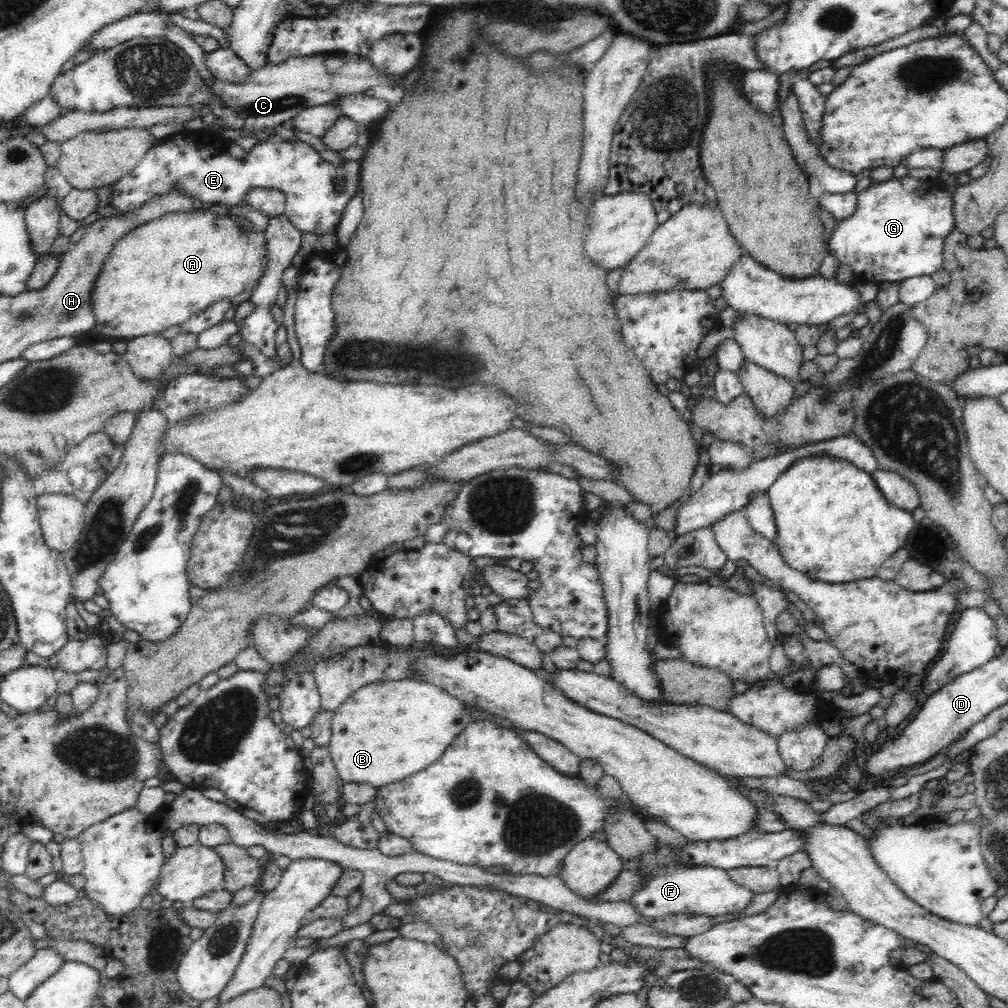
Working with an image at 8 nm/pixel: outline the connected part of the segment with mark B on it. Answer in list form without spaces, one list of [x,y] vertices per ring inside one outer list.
[[[416,679],[379,681],[362,687],[362,690],[356,690],[334,712],[328,748],[342,783],[369,784],[379,789],[428,768],[444,754],[458,733],[464,731],[472,722],[472,715],[466,711],[466,705],[447,694],[443,688]]]

